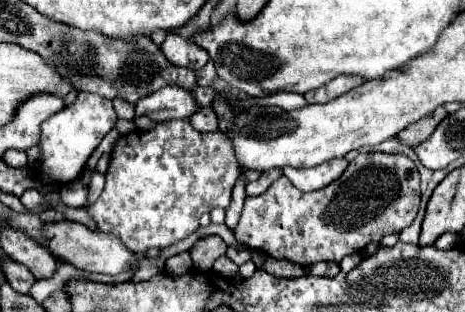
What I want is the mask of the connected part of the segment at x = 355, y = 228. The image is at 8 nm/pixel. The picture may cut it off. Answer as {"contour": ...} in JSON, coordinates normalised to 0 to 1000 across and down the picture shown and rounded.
{"contour":[[[772,490],[742,554],[690,612],[643,612],[617,567],[600,567],[566,625],[531,631],[518,702],[501,734],[501,753],[514,779],[583,817],[591,830],[622,830],[634,849],[665,856],[686,837],[729,843],[742,817],[785,798],[794,779],[815,779],[828,753],[862,747],[880,728],[901,670],[901,554],[888,516],[871,497],[832,497],[832,490]]]}

